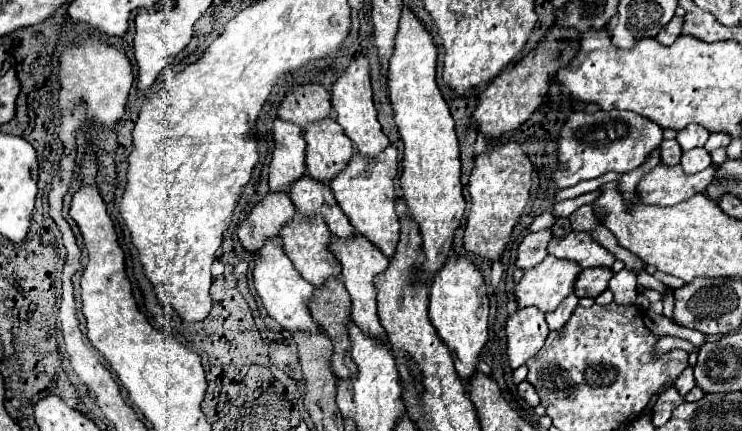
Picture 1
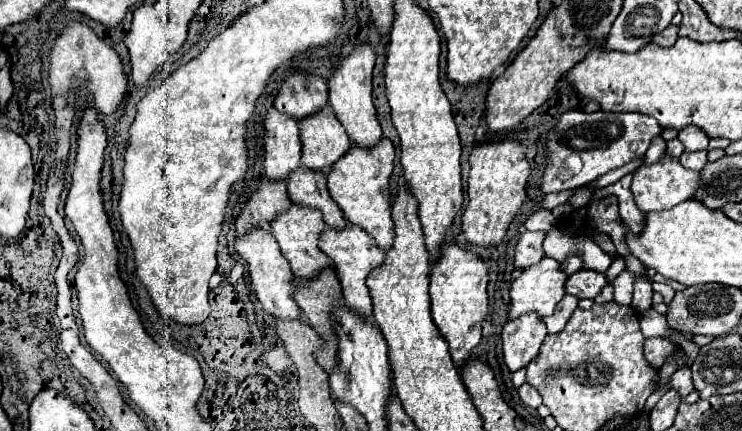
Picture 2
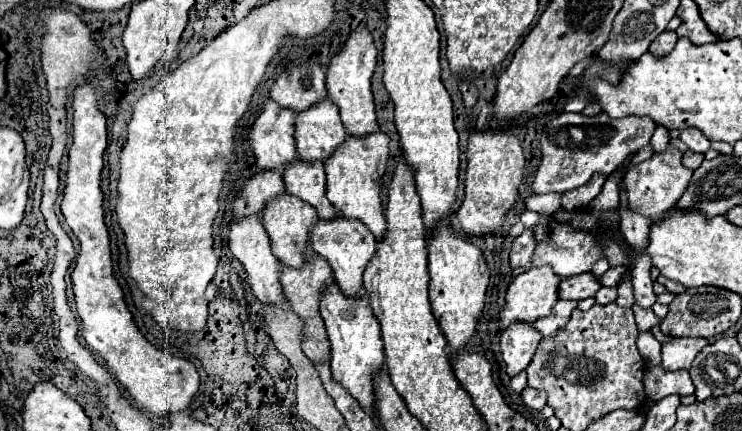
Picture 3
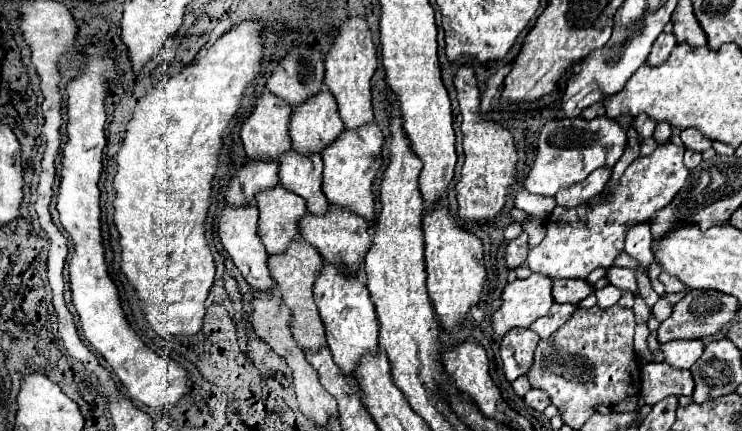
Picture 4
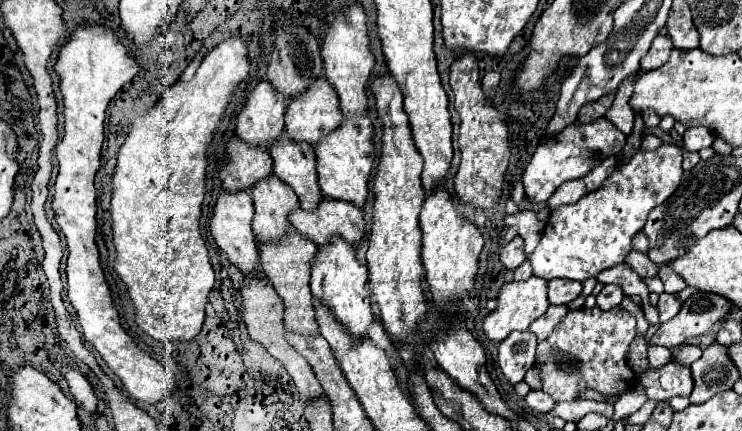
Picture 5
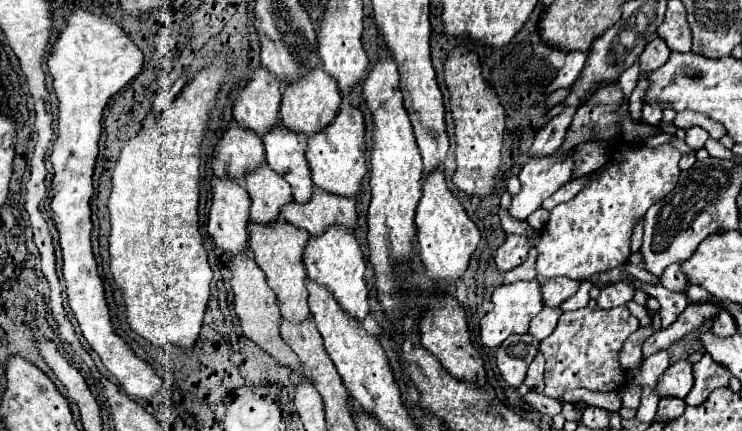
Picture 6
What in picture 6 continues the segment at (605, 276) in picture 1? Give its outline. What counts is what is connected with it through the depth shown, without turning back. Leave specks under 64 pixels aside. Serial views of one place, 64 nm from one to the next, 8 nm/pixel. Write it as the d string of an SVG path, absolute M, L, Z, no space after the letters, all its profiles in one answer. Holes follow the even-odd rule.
M560 278L540 280L540 284L544 286L544 304L550 308L560 306L564 300L574 296L580 286L580 282L576 282L576 280L560 280Z

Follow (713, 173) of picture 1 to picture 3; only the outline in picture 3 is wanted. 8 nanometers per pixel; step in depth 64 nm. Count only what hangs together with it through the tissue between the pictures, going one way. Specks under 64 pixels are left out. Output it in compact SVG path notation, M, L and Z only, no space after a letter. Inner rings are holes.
M668 146L664 152L654 154L652 158L644 160L642 164L630 168L628 174L624 176L624 186L628 190L630 208L636 210L638 214L650 216L650 218L666 214L680 202L680 196L686 192L686 188L690 184L690 178L692 178L692 170L684 168L680 164L680 152L672 146Z

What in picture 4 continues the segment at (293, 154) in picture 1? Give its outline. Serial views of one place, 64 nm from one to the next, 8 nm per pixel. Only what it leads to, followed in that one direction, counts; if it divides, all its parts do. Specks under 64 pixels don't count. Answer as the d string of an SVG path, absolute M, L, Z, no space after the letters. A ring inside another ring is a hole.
M268 90L258 98L254 112L248 116L248 120L244 122L240 136L244 142L244 150L252 160L272 160L278 162L282 154L286 154L288 150L292 150L292 140L288 134L288 126L290 126L290 116L292 116L292 106L284 104L280 98L272 96Z

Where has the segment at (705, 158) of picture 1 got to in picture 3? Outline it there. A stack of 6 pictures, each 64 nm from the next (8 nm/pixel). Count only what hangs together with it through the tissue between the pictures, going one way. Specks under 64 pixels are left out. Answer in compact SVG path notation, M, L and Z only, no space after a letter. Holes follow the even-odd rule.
M686 150L684 156L682 156L682 164L690 170L696 170L702 164L702 160L704 160L704 154L696 154L696 152L690 152L690 150Z

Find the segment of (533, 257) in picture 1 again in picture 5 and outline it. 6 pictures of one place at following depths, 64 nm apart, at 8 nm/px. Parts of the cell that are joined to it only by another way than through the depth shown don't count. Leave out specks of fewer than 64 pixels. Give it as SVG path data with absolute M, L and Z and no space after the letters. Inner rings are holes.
M516 236L512 242L508 242L508 244L500 250L500 260L502 260L504 268L508 268L508 270L516 270L516 268L526 260L524 240L522 240L520 236Z

